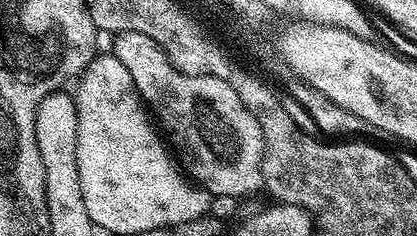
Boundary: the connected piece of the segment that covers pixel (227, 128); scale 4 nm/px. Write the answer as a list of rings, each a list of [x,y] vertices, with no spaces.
[[[121,31],[114,36],[114,39],[113,53],[117,61],[121,61],[125,69],[129,69],[129,77],[133,77],[133,85],[137,85],[139,95],[149,108],[150,114],[157,120],[166,142],[173,148],[186,174],[198,186],[204,187],[215,197],[251,195],[258,187],[260,190],[264,186],[261,169],[263,160],[261,125],[257,125],[257,117],[253,117],[253,113],[245,109],[241,97],[237,97],[235,90],[225,81],[212,75],[181,73],[171,64],[170,57],[159,48],[157,41],[153,41],[153,37],[145,37],[145,33]]]

